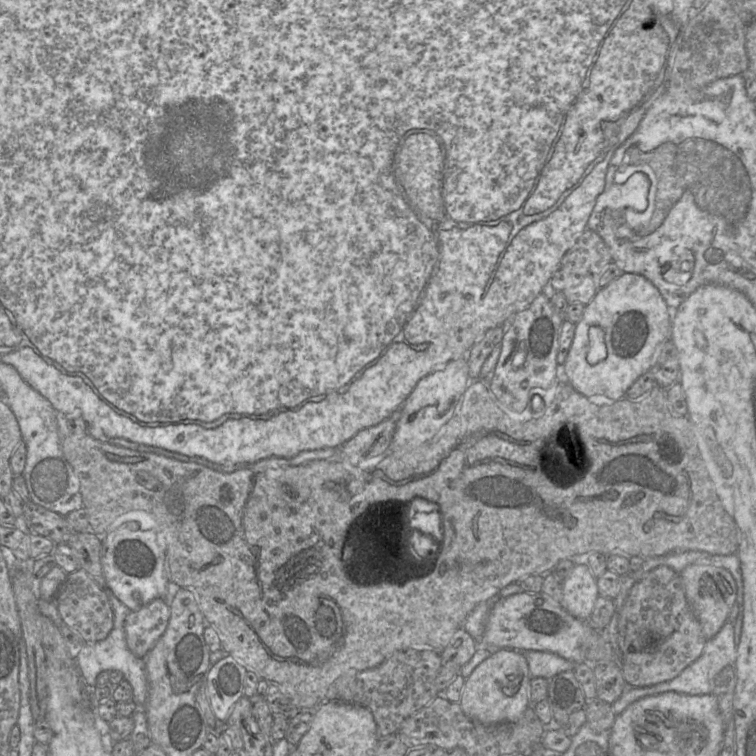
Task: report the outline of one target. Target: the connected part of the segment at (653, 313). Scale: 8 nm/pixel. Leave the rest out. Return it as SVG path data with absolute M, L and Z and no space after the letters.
M623 273L618 278L610 282L607 286L600 287L594 298L584 309L581 320L575 324L575 334L567 359L564 364L564 372L567 382L580 394L585 397L593 395L603 395L613 400L626 397L626 392L632 384L644 373L648 372L656 360L656 356L661 346L670 338L671 335L672 310L665 303L659 290L642 275L635 273Z

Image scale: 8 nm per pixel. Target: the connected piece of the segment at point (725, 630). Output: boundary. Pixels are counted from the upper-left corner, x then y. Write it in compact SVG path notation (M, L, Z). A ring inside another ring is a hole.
M726 621L719 632L708 639L704 645L701 655L680 674L672 680L647 687L627 687L623 694L611 704L615 715L623 712L631 703L646 696L674 691L686 695L704 695L712 693L713 684L717 674L726 666L734 665L736 659L736 643L734 641L734 623Z

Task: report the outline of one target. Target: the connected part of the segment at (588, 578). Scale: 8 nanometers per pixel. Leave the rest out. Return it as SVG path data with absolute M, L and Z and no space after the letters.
M577 564L562 584L561 606L573 617L589 621L599 589L597 578L587 564Z

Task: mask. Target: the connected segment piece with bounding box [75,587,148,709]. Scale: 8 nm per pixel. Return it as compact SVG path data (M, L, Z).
M108 587L106 592L113 612L113 627L104 640L95 643L84 643L75 660L85 683L90 688L96 686L95 679L101 671L115 670L122 673L124 680L128 681L132 687L132 701L137 705L138 709L144 709L148 696L148 682L144 659L136 657L129 650L124 631L124 622L130 610L115 597Z

